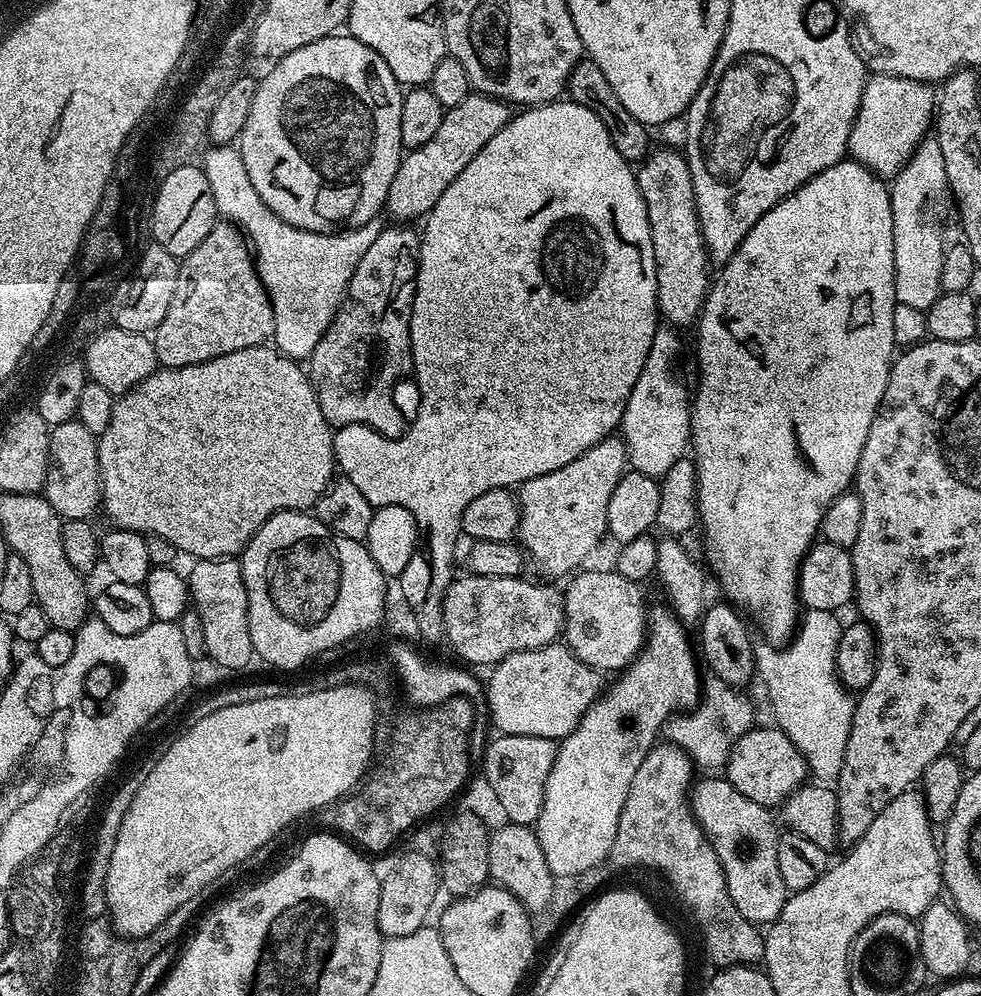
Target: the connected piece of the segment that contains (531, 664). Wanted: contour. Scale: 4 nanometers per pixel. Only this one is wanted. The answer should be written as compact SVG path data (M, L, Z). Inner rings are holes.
M560 642L547 644L541 648L535 648L534 650L522 650L521 652L510 654L507 658L501 660L499 664L495 665L495 667L491 669L491 672L492 677L487 677L486 680L486 691L488 693L488 714L490 717L490 724L493 724L493 726L497 728L495 731L505 736L522 734L523 736L533 736L534 738L550 738L557 742L565 740L565 738L576 729L578 722L586 714L586 710L590 710L592 703L602 695L602 689L606 684L605 677L601 675L601 673L597 672L595 668L586 666L586 662L582 662L578 659L567 646Z

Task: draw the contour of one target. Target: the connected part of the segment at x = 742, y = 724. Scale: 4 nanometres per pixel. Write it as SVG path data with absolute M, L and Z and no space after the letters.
M710 676L702 684L701 700L699 704L689 713L681 713L672 717L664 726L663 735L669 743L674 743L683 749L691 757L695 765L708 768L706 770L716 770L716 767L723 767L729 756L730 749L734 742L749 731L755 725L754 708L751 702L744 696L744 692L739 689L730 688L721 679Z

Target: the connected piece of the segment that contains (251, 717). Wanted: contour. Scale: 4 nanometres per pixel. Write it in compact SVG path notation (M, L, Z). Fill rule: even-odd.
M337 683L334 688L320 688L317 692L304 692L301 696L291 696L285 694L278 698L258 698L254 702L242 702L234 706L225 706L214 710L214 714L206 714L199 718L193 719L192 728L188 728L160 757L156 760L156 765L152 769L147 769L147 776L138 788L138 794L134 794L134 802L130 802L130 810L126 810L126 818L122 820L122 830L118 830L118 838L114 842L114 854L108 859L108 873L106 874L106 882L104 883L104 893L106 894L106 902L108 907L106 909L107 915L110 914L110 923L117 935L120 938L139 938L141 936L148 936L158 926L162 926L162 922L166 922L166 918L170 918L170 914L174 914L174 910L178 910L178 906L182 906L182 902L193 902L197 899L203 888L208 888L215 882L219 876L224 876L231 870L235 864L240 864L243 860L248 860L255 854L259 848L264 848L276 835L279 834L283 828L288 828L295 822L299 816L304 816L307 812L316 812L319 808L324 808L335 805L337 801L349 795L365 779L366 773L369 771L370 765L373 763L373 732L376 728L377 721L377 701L374 699L374 692L371 687L365 686L363 683Z

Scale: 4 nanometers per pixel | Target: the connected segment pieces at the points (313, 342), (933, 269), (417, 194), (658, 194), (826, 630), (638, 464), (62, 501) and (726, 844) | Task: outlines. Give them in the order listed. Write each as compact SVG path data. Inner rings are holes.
M212 146L209 149L202 161L206 182L210 182L217 213L235 224L251 247L256 273L268 291L268 301L274 310L272 340L275 347L291 360L307 361L344 303L350 278L354 270L358 270L362 254L370 250L374 238L386 227L385 221L377 218L343 232L311 232L290 226L290 222L282 222L282 218L258 198L258 190L250 186L250 174L246 174L239 147Z
M925 138L914 150L914 154L902 166L902 170L891 177L892 213L894 214L894 290L896 306L894 310L893 331L899 347L911 347L927 335L925 318L930 306L940 297L940 279L942 278L942 258L946 239L940 233L940 216L936 213L936 203L948 192L946 161L942 158L942 146L935 138Z
M470 94L458 106L447 109L442 118L442 126L426 146L405 151L400 157L398 174L394 174L394 182L390 182L387 215L392 215L396 222L416 222L427 217L428 211L442 198L446 186L470 166L470 158L502 130L510 119L509 105L503 100L495 100L492 96ZM420 216L420 217L419 217Z
M656 146L649 151L643 160L639 161L638 167L635 169L636 181L638 182L638 190L642 194L642 202L646 202L646 218L650 222L650 238L654 246L654 266L656 267L656 307L659 315L664 316L669 325L675 326L677 329L684 330L684 327L695 325L704 306L704 299L708 297L710 287L710 272L708 276L709 258L708 251L704 248L704 239L700 233L700 223L696 221L696 199L694 198L694 186L690 178L690 170L688 169L688 161L685 153L680 150L673 150L667 146Z
M807 609L799 617L798 627L791 640L780 647L762 646L756 648L756 671L758 680L768 691L768 704L772 707L775 727L781 728L798 746L802 758L808 763L809 773L816 778L835 778L842 770L842 758L846 754L846 742L852 725L852 715L856 709L853 693L841 684L836 673L836 651L842 631L841 617L826 610Z
M672 326L657 327L646 366L631 391L621 420L620 434L627 450L629 467L636 472L663 477L677 460L687 455L691 441L690 396L680 384L676 363L680 360L681 333Z
M78 419L67 420L61 424L51 425L50 431L50 454L51 461L48 465L48 481L45 482L42 495L45 500L50 502L50 506L59 514L61 521L66 520L86 520L95 517L95 512L102 504L102 493L100 491L100 467L98 466L98 437L86 430L82 422Z
M716 774L706 776L705 780L697 779L693 783L690 803L693 816L722 862L726 890L742 918L757 926L773 924L778 914L782 914L782 906L790 895L786 882L782 882L782 873L778 871L780 836L776 832L777 821L769 809L758 802L750 802L746 794L738 794L727 778L720 777L719 780Z

